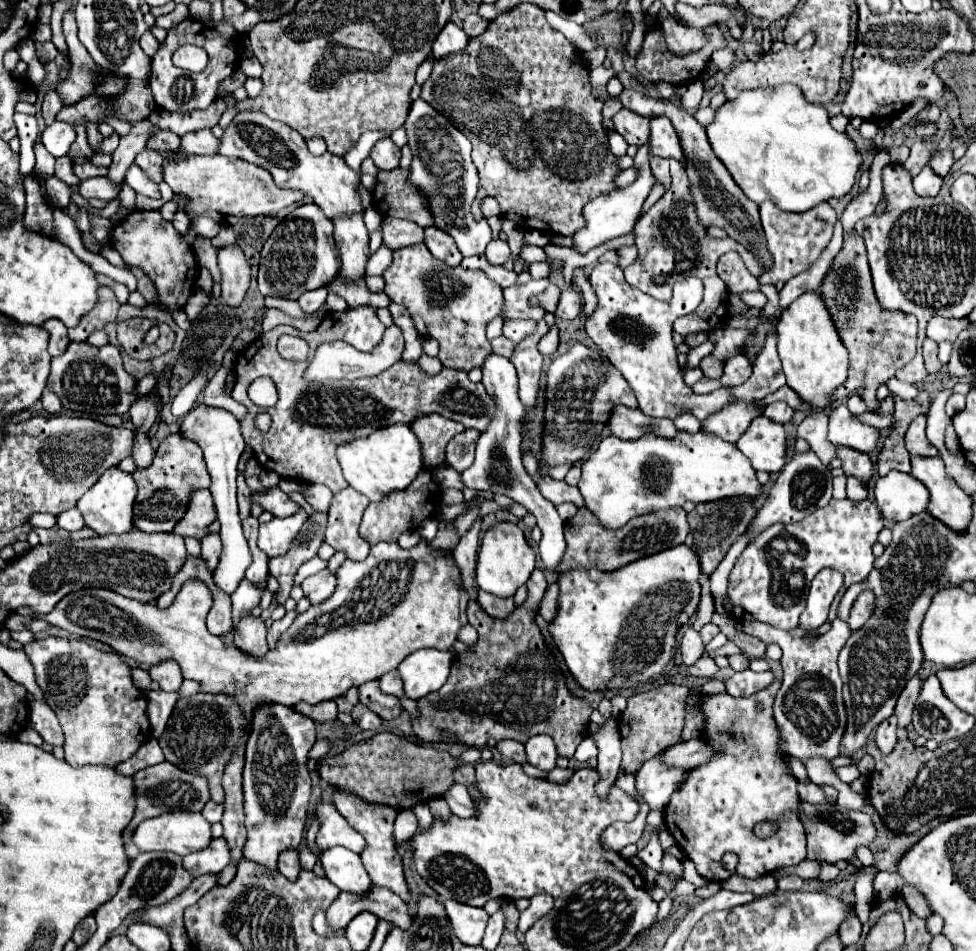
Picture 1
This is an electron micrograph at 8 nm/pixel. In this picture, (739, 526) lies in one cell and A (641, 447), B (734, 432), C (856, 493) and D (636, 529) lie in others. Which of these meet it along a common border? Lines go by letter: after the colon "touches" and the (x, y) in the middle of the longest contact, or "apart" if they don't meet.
A: touches (726, 498)
B: apart
C: apart
D: touches (689, 527)

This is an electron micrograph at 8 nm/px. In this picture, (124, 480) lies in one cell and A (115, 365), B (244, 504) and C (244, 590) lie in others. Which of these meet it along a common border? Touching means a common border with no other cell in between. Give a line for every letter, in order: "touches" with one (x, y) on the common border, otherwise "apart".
A: apart
B: apart
C: apart

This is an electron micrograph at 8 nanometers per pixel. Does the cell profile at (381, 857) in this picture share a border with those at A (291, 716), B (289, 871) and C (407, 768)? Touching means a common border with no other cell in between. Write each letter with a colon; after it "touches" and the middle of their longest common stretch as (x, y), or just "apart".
A: apart
B: apart
C: touches (364, 800)

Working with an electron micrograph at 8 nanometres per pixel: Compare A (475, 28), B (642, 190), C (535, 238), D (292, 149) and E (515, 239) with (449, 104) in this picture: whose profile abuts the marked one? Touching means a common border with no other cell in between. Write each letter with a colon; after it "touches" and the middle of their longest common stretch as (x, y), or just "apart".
A: touches (482, 31)
B: touches (595, 197)
C: touches (538, 230)
D: apart
E: touches (513, 223)

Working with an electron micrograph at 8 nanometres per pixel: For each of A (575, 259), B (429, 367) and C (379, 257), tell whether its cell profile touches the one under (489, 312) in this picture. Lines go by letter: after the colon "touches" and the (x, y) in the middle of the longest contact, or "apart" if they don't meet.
A: apart
B: touches (441, 362)
C: touches (390, 264)

